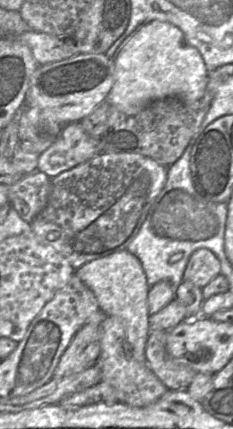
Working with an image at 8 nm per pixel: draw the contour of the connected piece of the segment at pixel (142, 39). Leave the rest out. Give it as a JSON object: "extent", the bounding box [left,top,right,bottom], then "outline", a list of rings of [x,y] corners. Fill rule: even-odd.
{"extent":[107,20,207,115],"outline":[[[153,20],[141,25],[118,52],[114,60],[114,84],[107,101],[126,115],[136,115],[150,103],[161,99],[194,102],[204,95],[207,82],[205,62],[200,52],[186,41],[183,32],[169,22]]]}

